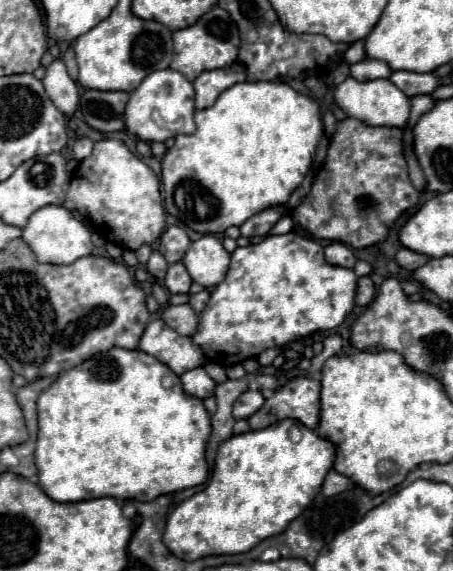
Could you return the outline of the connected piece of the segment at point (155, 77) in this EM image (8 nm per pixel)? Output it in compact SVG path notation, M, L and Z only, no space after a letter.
M163 69L149 73L141 85L131 91L129 103L125 109L125 129L141 141L167 141L181 133L195 133L193 123L195 113L195 91L193 85L173 69Z

